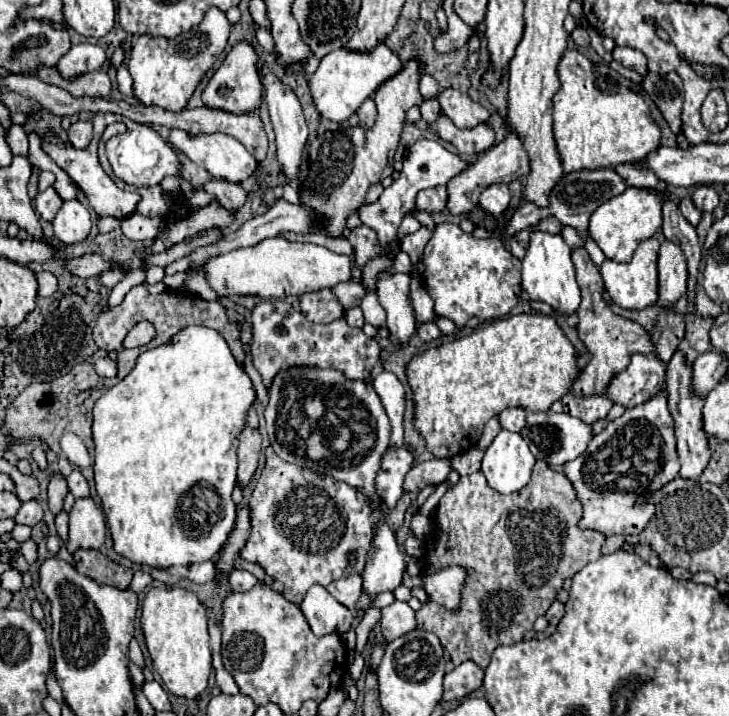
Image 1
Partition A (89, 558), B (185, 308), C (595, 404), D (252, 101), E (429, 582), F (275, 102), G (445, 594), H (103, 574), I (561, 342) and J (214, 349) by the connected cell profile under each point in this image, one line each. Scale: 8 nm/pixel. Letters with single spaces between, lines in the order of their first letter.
A H
B
C
D
E G
F
I
J

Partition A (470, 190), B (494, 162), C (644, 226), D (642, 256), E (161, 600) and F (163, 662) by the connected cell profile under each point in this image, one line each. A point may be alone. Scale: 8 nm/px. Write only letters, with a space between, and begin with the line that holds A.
A B
C
D
E F

